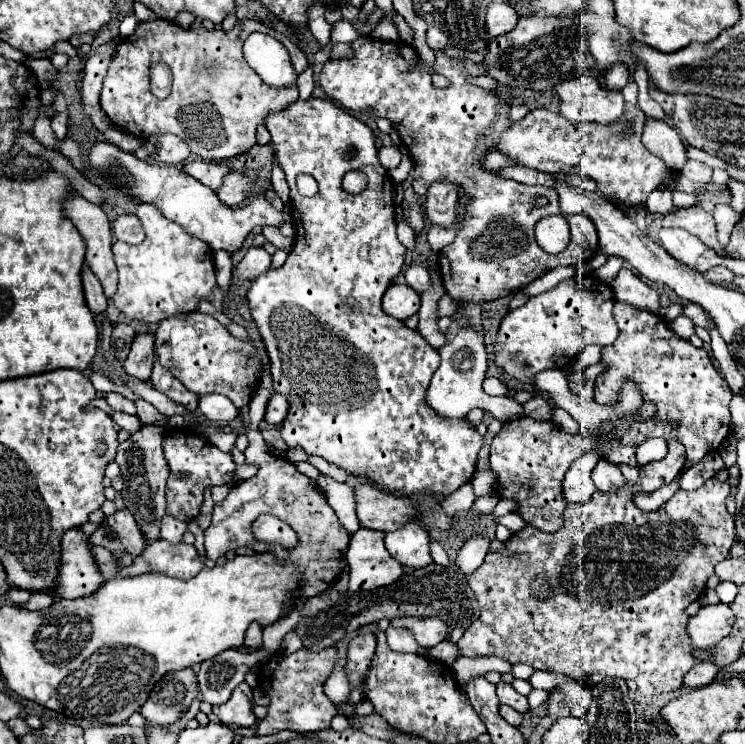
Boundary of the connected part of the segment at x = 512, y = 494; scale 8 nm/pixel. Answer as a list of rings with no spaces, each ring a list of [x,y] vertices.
[[[528,416],[506,422],[490,446],[490,470],[498,480],[500,496],[518,500],[518,514],[528,524],[534,524],[542,532],[556,532],[562,526],[562,512],[568,504],[562,496],[564,474],[570,464],[584,452],[590,452],[594,444],[598,444],[598,440],[590,440],[584,432],[570,436],[552,422],[536,422]]]

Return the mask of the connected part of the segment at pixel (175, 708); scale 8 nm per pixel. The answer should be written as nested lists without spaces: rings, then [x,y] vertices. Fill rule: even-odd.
[[[192,668],[168,672],[152,688],[140,714],[152,724],[170,726],[188,712],[198,692],[200,688],[198,688],[198,680]]]

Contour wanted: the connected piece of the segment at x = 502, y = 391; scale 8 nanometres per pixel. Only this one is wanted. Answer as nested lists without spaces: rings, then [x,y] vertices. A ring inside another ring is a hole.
[[[490,376],[490,378],[484,380],[484,392],[490,394],[490,396],[506,396],[508,394],[508,386],[502,380]]]

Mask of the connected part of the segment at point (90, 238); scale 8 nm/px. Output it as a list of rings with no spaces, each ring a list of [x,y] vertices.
[[[74,196],[74,198],[66,198],[64,212],[74,222],[74,226],[80,228],[80,234],[86,240],[86,246],[88,246],[86,264],[88,264],[88,268],[100,280],[106,298],[112,298],[116,288],[118,288],[118,272],[116,272],[116,264],[114,264],[114,258],[112,258],[112,250],[110,250],[112,248],[112,230],[110,230],[110,222],[108,222],[104,210],[100,206],[96,206],[96,204],[92,204],[92,202],[88,202],[82,196]]]

